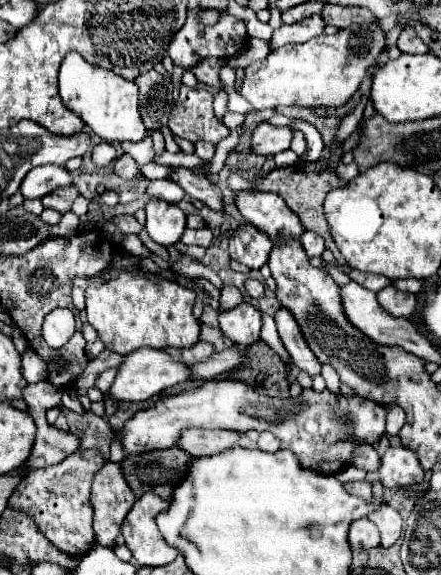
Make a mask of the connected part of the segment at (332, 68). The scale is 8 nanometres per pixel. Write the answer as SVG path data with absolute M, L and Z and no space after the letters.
M378 21L354 23L354 27L338 29L334 35L322 33L306 43L280 47L266 59L246 67L240 95L244 95L254 109L276 109L282 105L300 105L310 109L342 107L358 91L384 49L386 31Z

